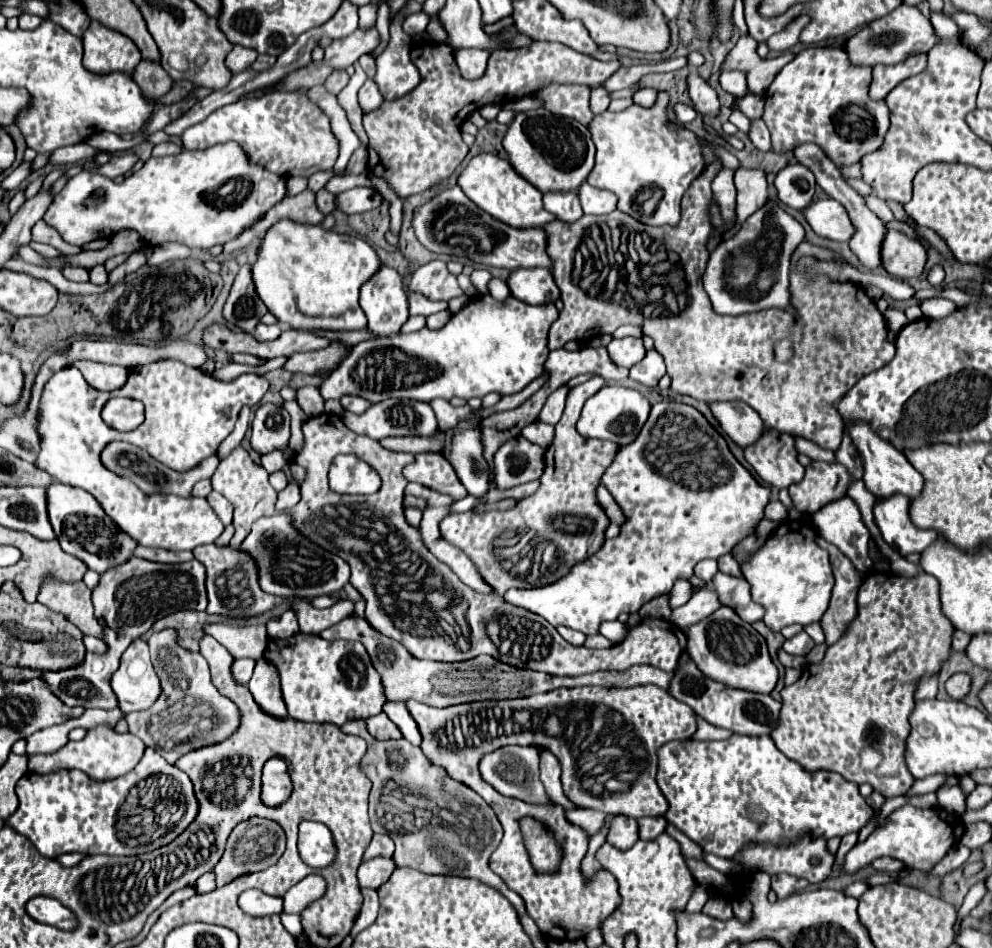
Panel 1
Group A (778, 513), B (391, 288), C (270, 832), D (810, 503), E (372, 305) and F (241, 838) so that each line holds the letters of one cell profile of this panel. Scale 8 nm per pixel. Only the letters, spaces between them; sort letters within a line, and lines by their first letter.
A
B E
C F
D

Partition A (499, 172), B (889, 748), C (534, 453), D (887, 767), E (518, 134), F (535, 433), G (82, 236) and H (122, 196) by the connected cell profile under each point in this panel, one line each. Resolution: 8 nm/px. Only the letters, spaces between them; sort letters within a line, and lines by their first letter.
A
B D
C
E
F
G H

